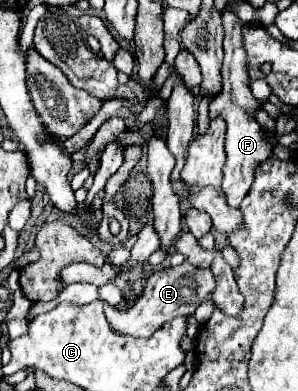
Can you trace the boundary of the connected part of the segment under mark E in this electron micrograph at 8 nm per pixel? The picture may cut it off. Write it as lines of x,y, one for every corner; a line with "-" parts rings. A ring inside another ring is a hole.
184,261
178,267
166,267
166,269
152,273
144,285
140,299
132,307
128,307
126,311
120,311
120,309
106,303
104,313
106,313
108,325
114,333
128,335
128,337
150,337
168,319
192,315
198,305
212,299
212,291
214,291
214,275
212,275
210,267
198,269
198,267
188,265

